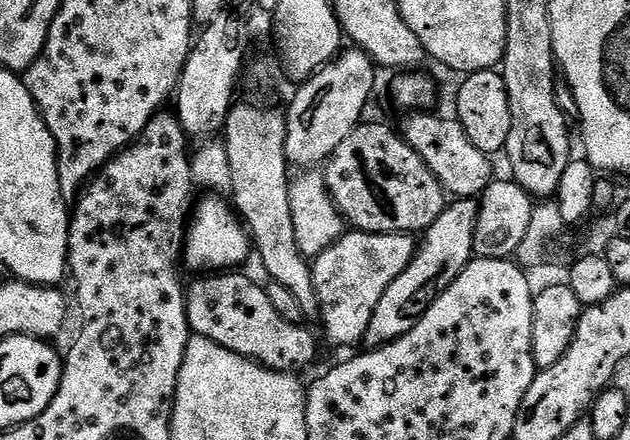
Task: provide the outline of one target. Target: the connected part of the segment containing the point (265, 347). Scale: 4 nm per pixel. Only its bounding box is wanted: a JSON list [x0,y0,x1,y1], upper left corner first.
[186,272,316,370]

